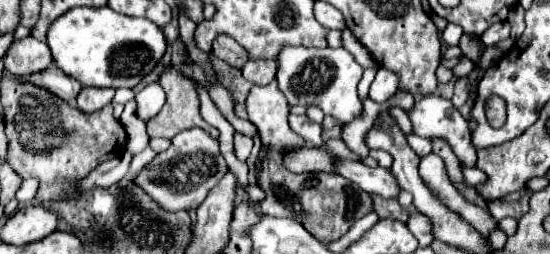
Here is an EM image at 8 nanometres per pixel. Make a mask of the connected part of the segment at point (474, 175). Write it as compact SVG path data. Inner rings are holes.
M461 167L461 170L463 171L465 181L474 187L484 183L487 180L486 174L476 167Z

